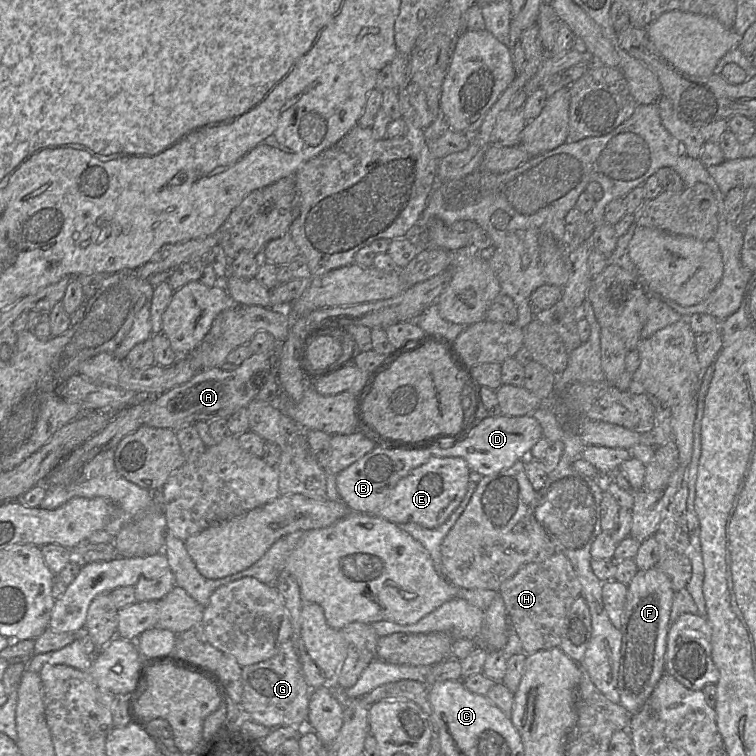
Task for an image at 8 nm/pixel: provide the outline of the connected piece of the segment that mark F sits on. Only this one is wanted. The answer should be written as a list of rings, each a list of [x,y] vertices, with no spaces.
[[[657,567],[638,570],[628,584],[620,629],[622,644],[618,689],[619,704],[630,715],[634,715],[643,707],[665,673],[665,652],[674,594],[670,579]]]

